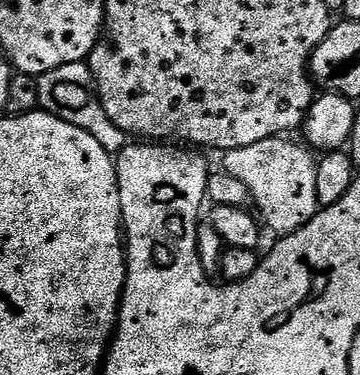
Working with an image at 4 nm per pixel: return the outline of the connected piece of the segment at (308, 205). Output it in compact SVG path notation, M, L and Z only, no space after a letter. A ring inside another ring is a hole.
M287 136L257 140L257 144L233 148L222 155L222 169L237 176L237 180L251 190L254 205L259 205L262 221L275 222L276 235L279 236L297 232L297 228L309 224L321 209L317 200L316 155L306 145L298 146L291 140Z

